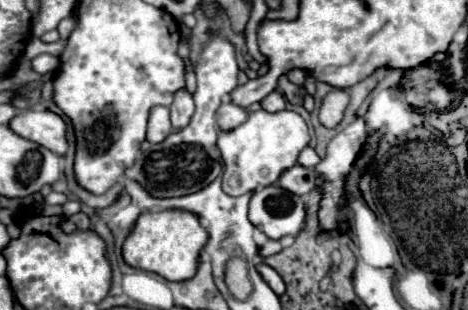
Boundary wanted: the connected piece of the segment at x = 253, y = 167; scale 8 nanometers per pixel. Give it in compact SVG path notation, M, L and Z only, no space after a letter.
M255 110L249 112L245 124L231 132L219 132L219 150L225 162L223 190L231 196L253 192L261 186L275 184L279 174L297 164L299 152L309 144L309 130L305 120L293 110Z

